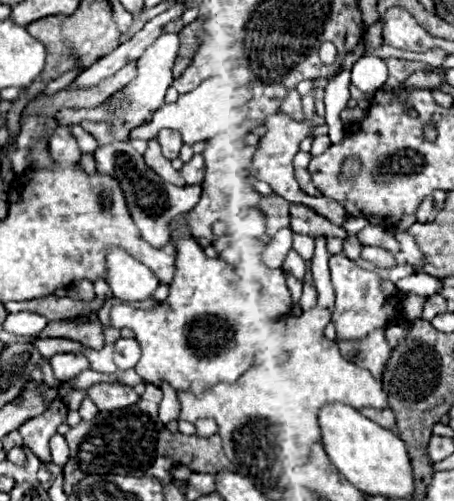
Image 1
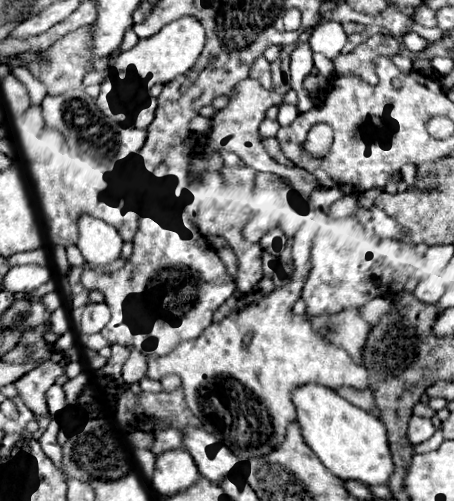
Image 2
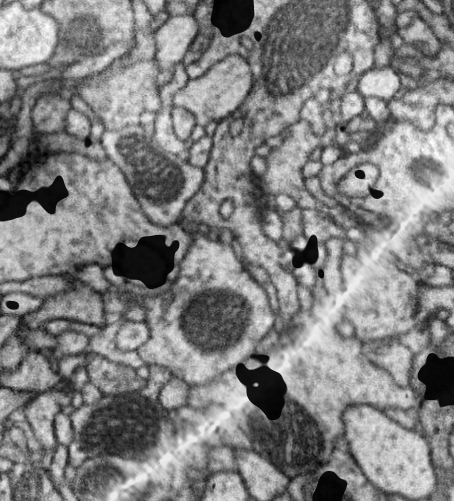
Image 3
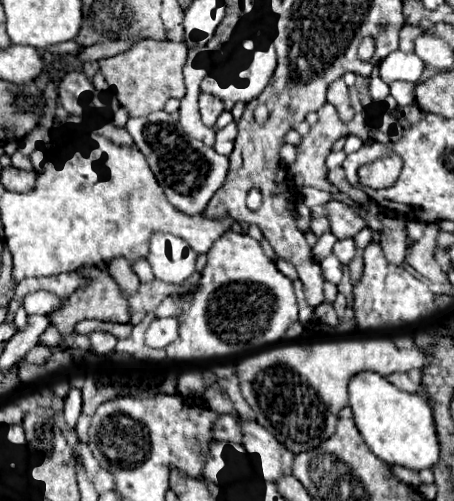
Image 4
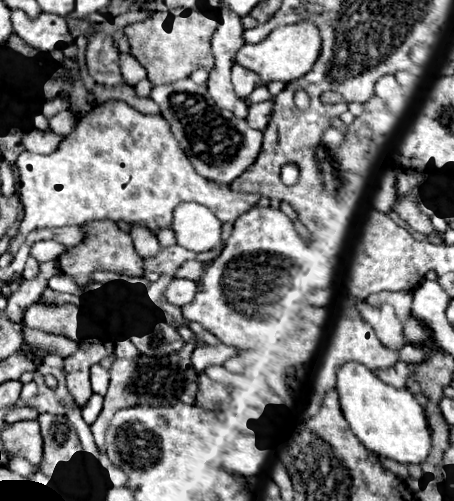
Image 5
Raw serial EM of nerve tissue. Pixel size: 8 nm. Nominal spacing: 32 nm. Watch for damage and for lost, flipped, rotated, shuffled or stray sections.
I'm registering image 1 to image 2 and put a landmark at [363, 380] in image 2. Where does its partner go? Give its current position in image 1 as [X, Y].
[387, 403]

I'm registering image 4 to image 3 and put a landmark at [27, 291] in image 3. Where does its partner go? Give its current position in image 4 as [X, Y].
[54, 289]

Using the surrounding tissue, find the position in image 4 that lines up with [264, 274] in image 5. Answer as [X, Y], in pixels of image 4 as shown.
[244, 301]

